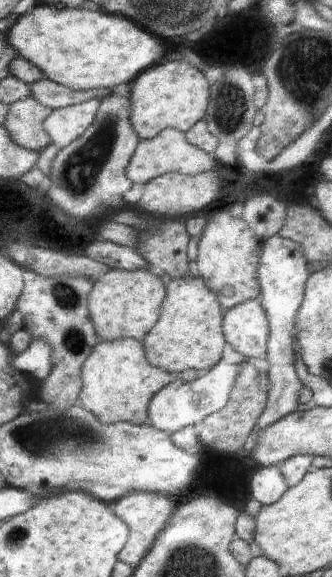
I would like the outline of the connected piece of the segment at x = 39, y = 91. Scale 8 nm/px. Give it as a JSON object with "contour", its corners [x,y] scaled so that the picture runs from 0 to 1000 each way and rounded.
{"contour":[[[127,133],[120,139],[90,144],[84,149],[93,156],[90,166],[111,172],[117,179],[148,184],[157,189],[232,182],[247,175],[283,168],[304,173],[337,159],[337,156],[325,156],[322,153],[226,158],[139,133]]]}

